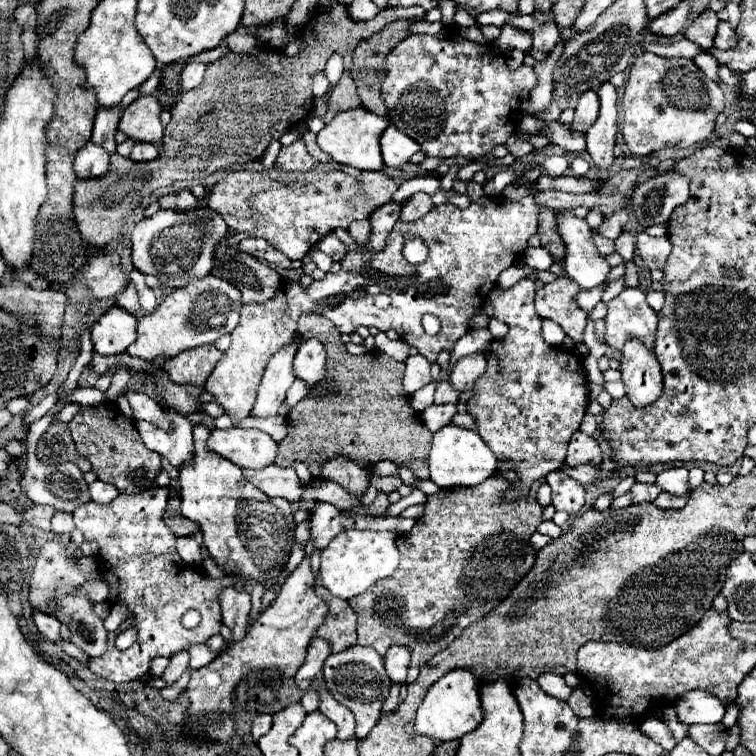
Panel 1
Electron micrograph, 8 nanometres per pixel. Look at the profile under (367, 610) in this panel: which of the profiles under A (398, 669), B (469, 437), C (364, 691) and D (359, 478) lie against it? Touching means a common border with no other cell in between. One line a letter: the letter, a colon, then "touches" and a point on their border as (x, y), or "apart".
A: touches (409, 655)
B: touches (470, 485)
C: touches (372, 648)
D: apart

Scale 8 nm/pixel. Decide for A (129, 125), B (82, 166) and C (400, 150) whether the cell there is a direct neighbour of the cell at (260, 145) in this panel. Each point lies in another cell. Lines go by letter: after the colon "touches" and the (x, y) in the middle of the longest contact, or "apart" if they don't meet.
A: touches (163, 134)
B: touches (100, 175)
C: apart

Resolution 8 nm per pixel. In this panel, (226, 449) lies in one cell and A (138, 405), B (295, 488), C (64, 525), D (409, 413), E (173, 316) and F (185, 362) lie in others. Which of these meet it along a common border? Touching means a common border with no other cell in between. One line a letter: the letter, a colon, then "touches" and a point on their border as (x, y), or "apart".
A: apart
B: touches (258, 468)
C: apart
D: touches (277, 451)
E: apart
F: apart

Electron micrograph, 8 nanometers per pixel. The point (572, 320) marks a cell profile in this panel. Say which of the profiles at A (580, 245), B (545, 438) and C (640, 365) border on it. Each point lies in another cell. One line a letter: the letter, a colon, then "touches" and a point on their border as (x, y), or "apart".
A: touches (572, 280)
B: touches (534, 305)
C: apart

